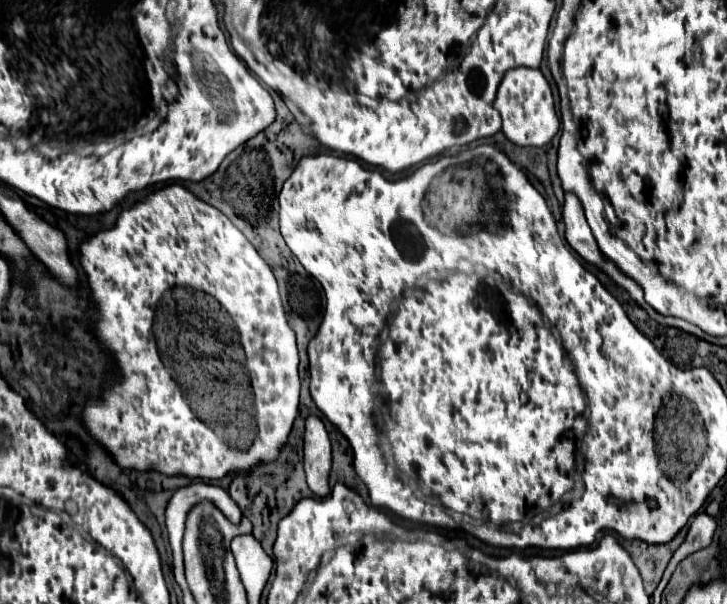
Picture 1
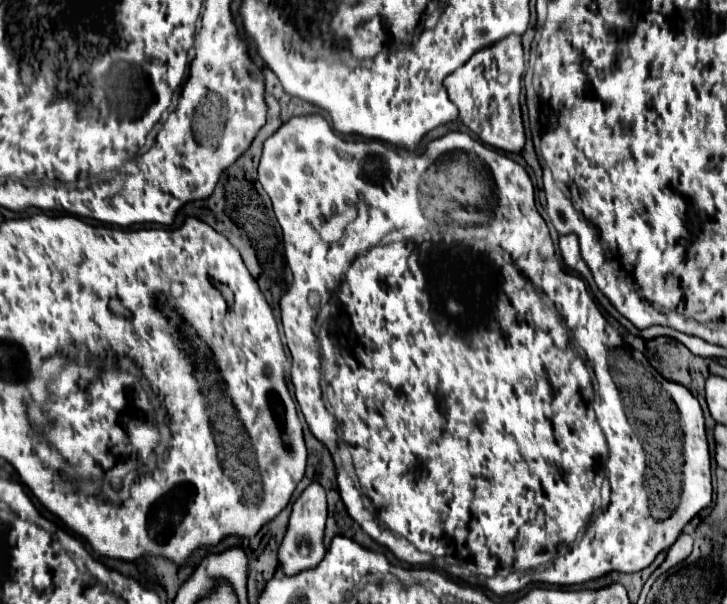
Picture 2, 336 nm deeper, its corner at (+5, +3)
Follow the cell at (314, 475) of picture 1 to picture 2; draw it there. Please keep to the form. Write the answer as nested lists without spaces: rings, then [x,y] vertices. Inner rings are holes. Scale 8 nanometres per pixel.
[[[312,482],[302,496],[294,502],[292,508],[292,516],[290,516],[290,524],[288,524],[288,532],[280,544],[280,552],[278,552],[278,562],[282,564],[284,574],[296,574],[308,568],[314,568],[322,556],[324,556],[324,524],[326,524],[326,492],[320,486],[320,482]]]

